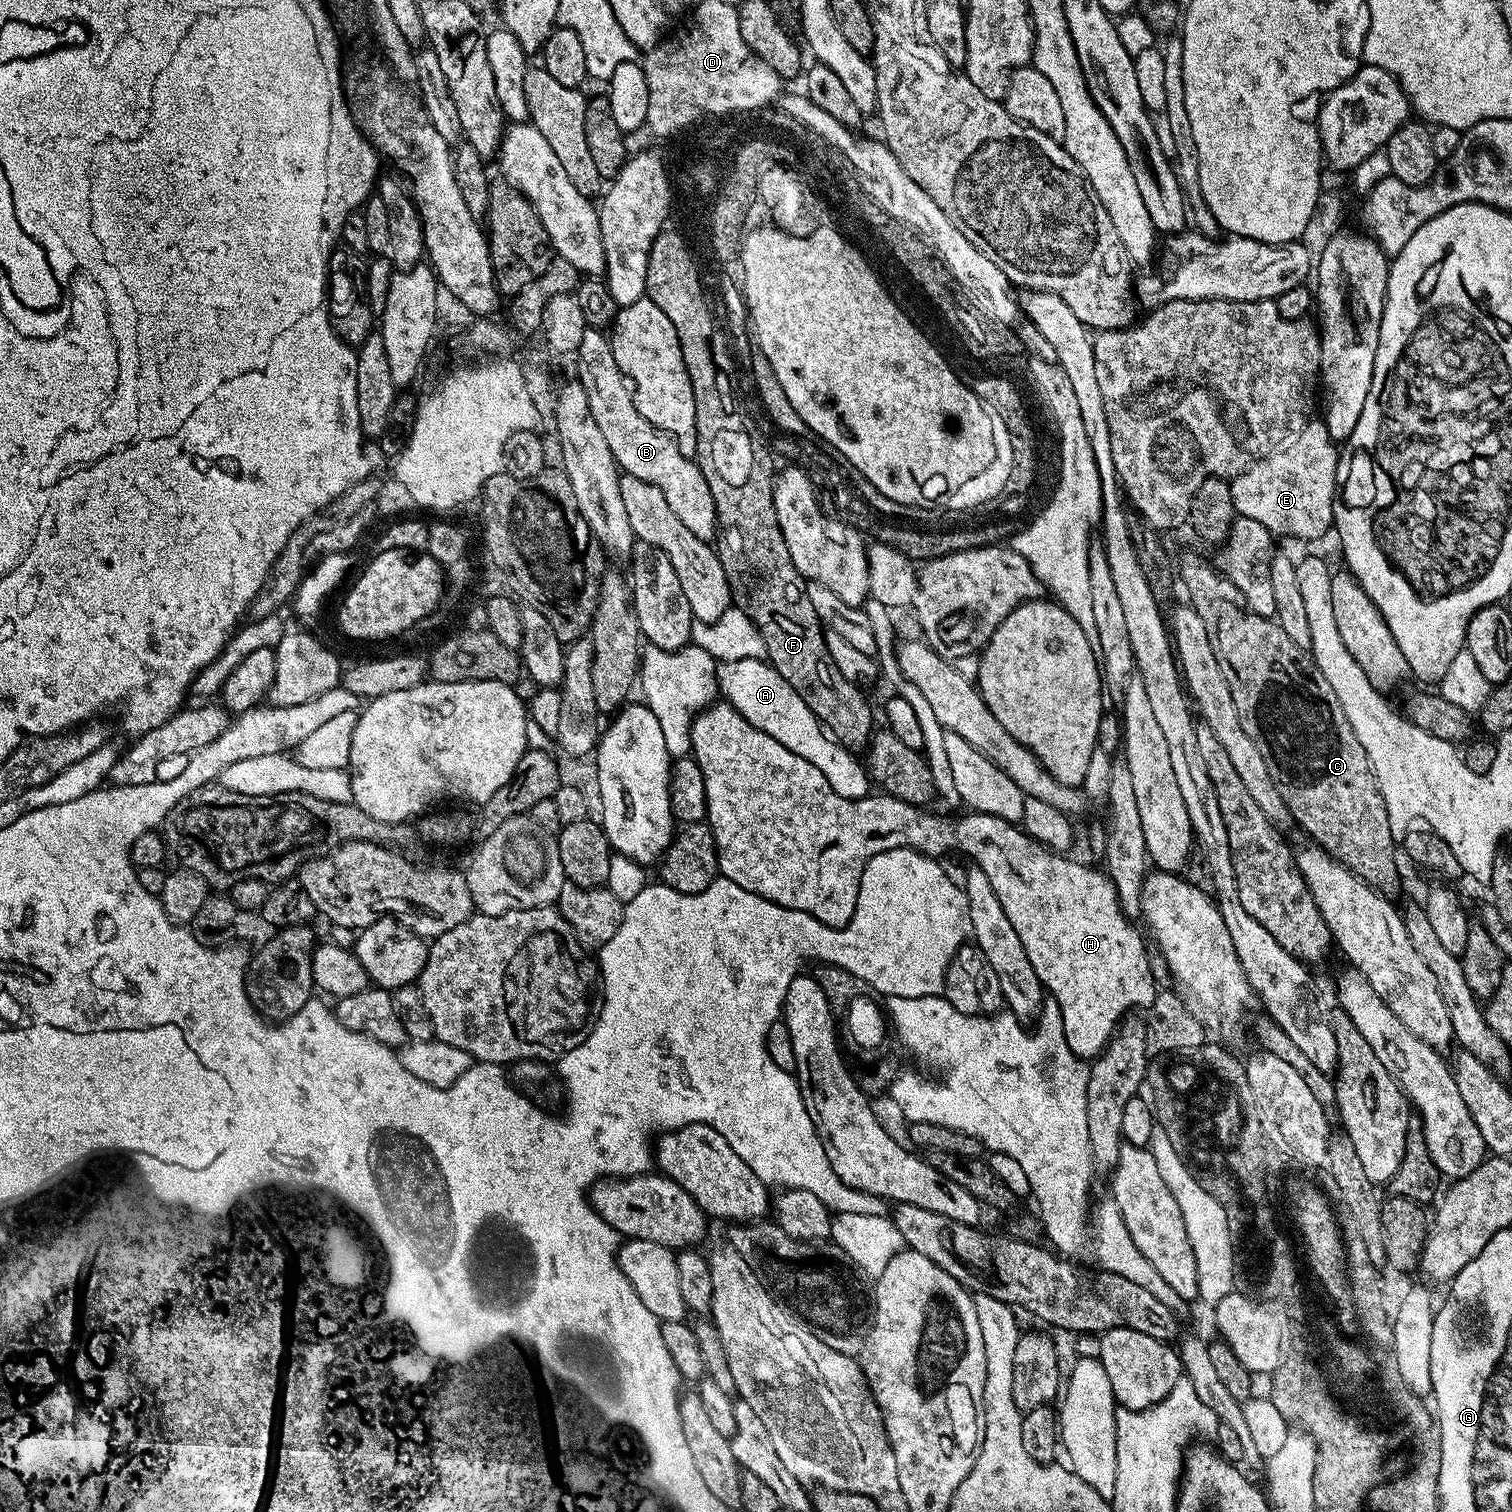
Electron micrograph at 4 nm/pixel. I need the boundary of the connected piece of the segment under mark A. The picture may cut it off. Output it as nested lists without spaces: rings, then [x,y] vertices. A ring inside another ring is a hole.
[[[742,658],[741,660],[725,660],[716,669],[716,682],[721,697],[746,718],[758,730],[770,734],[786,750],[798,754],[798,758],[806,758],[830,782],[834,794],[847,800],[860,799],[870,788],[870,778],[865,767],[852,757],[849,749],[841,746],[822,727],[816,715],[806,706],[804,699],[797,694],[794,686],[778,674],[778,670],[768,663],[767,659],[755,660]]]

